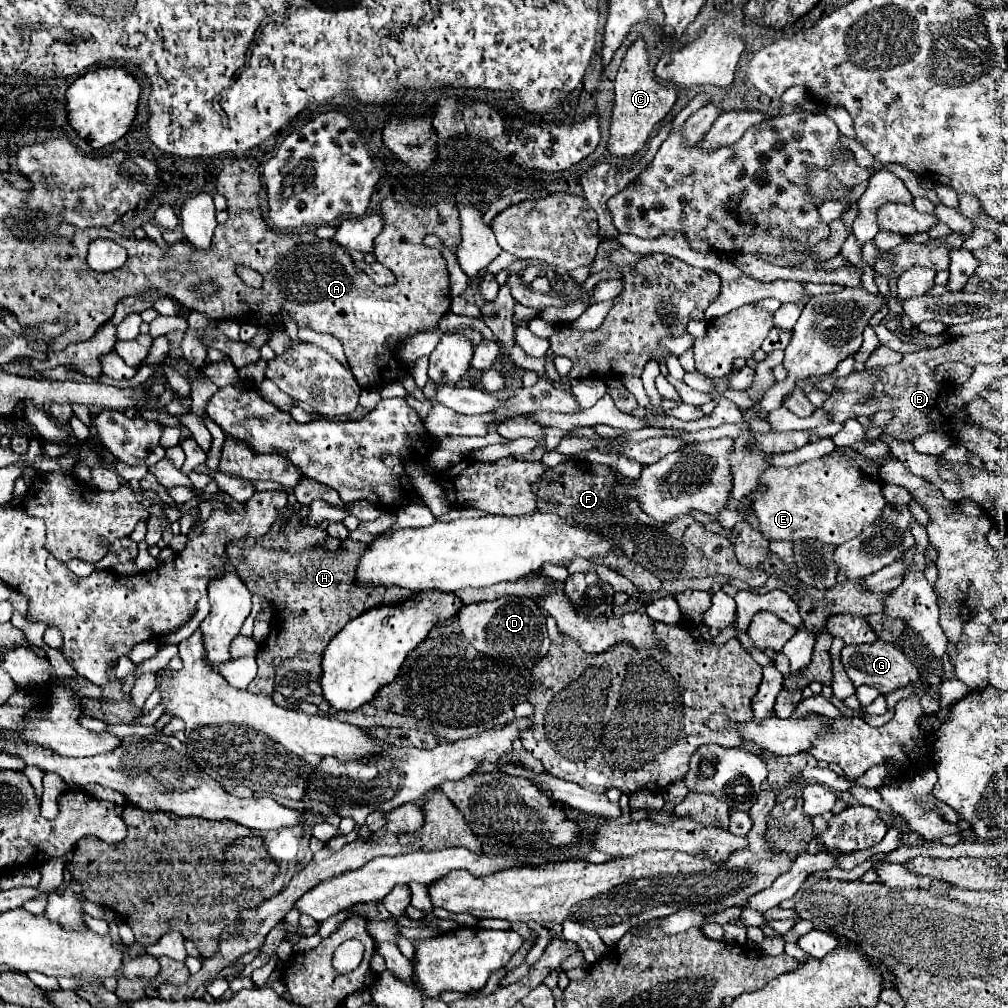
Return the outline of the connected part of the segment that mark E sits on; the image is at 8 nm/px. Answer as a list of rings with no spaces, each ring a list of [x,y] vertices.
[[[821,457],[813,459],[795,467],[767,467],[767,471],[761,475],[759,485],[765,485],[765,493],[753,499],[753,511],[759,519],[761,535],[767,541],[797,541],[797,539],[817,539],[827,545],[843,545],[845,541],[857,537],[865,527],[873,525],[879,515],[883,513],[883,505],[887,501],[883,499],[883,483],[875,477],[865,475],[857,467],[853,467],[843,457]]]

